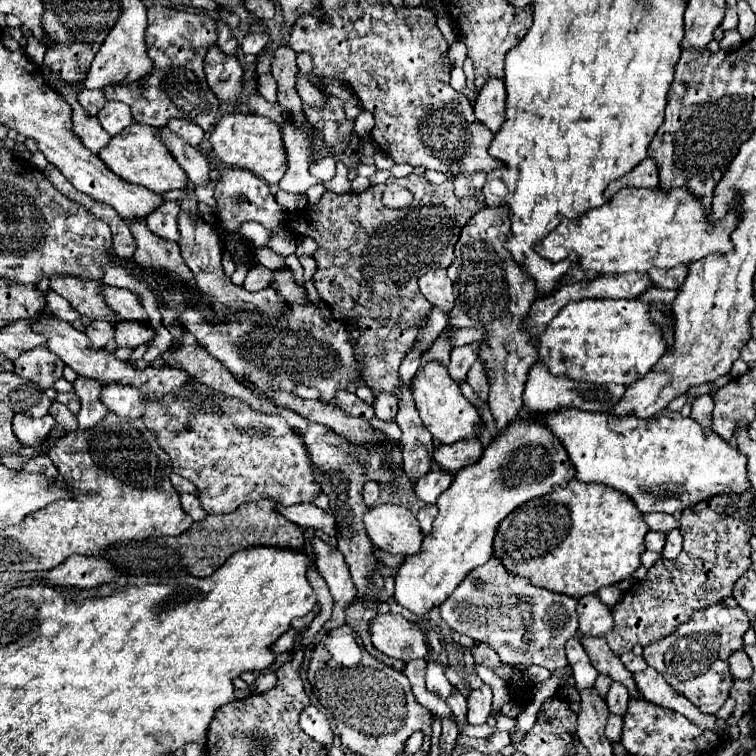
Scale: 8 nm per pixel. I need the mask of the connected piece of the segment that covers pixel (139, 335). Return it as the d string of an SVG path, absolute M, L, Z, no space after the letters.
M119 323L113 328L114 340L117 346L129 346L129 348L136 348L146 342L151 342L155 332L151 326L140 326L137 324L122 325Z

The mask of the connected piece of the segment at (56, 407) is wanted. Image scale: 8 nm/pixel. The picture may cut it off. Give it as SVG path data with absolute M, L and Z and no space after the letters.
M53 402L49 414L57 420L57 424L59 424L65 432L75 432L75 430L77 430L77 418L75 418L67 408L63 408L63 404Z

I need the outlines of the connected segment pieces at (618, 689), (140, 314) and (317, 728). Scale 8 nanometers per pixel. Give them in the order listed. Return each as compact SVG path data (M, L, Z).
M613 682L609 692L607 692L607 706L609 706L609 712L611 714L619 714L623 716L625 710L627 710L627 704L629 704L629 694L627 694L627 688L621 684L621 682Z
M105 286L103 288L107 306L113 312L119 312L119 316L123 316L123 320L135 320L135 322L149 322L149 316L145 312L145 308L139 304L137 296L125 288L113 288L113 286Z
M307 706L303 712L301 712L301 720L299 720L303 732L307 736L311 736L313 740L317 740L319 744L323 746L331 746L333 744L333 730L329 726L329 720L327 716L317 710L315 706Z

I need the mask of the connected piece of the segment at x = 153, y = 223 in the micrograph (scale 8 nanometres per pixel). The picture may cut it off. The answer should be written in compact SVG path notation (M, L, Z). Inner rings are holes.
M163 202L151 216L147 216L147 228L165 240L179 242L179 228L177 228L177 214L179 214L179 204L177 202Z

